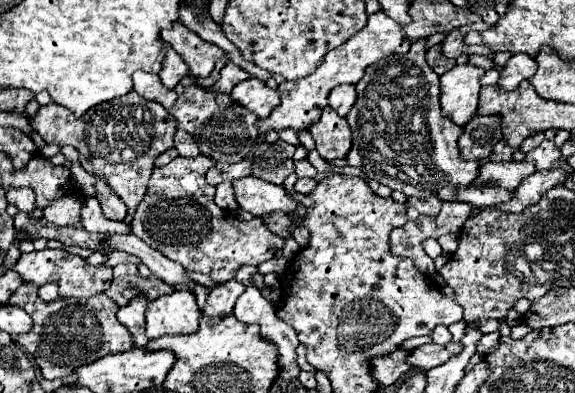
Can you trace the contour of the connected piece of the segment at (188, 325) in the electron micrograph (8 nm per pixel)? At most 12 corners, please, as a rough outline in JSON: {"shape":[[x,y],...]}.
{"shape":[[190,291],[148,303],[146,337],[198,331],[200,309]]}

